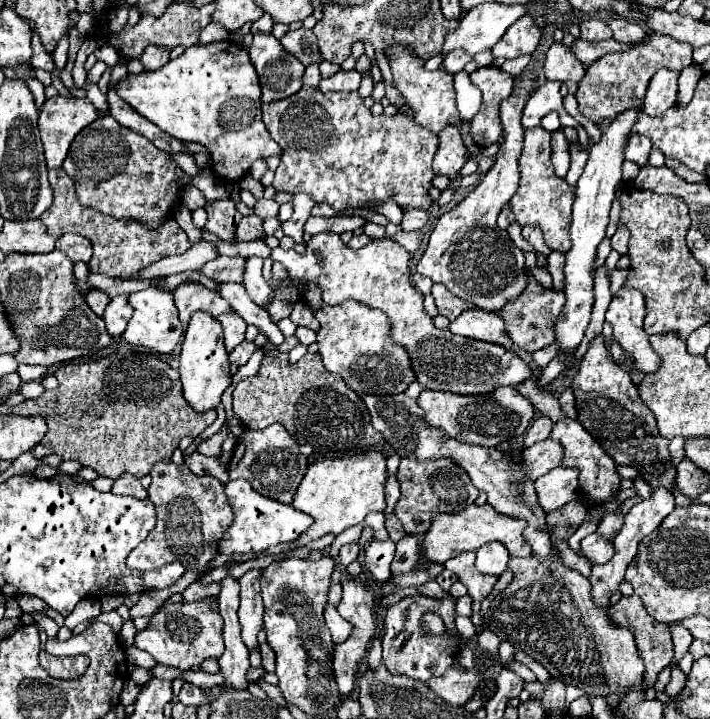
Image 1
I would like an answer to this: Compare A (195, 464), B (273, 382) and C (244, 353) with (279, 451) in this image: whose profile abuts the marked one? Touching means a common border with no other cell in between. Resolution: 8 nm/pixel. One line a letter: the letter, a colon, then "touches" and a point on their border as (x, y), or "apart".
A: touches (227, 470)
B: touches (277, 423)
C: apart

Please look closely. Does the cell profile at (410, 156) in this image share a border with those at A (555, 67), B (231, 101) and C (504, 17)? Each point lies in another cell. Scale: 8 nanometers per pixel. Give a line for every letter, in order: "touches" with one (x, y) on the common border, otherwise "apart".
A: apart
B: touches (269, 132)
C: apart

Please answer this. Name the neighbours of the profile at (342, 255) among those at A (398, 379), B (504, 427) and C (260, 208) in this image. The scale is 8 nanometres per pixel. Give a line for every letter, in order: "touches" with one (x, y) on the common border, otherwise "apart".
A: touches (388, 331)
B: touches (470, 394)
C: apart

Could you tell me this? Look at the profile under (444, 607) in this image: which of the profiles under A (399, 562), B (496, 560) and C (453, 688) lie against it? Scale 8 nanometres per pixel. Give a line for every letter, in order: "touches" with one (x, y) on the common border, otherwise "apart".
A: apart
B: apart
C: touches (438, 675)

